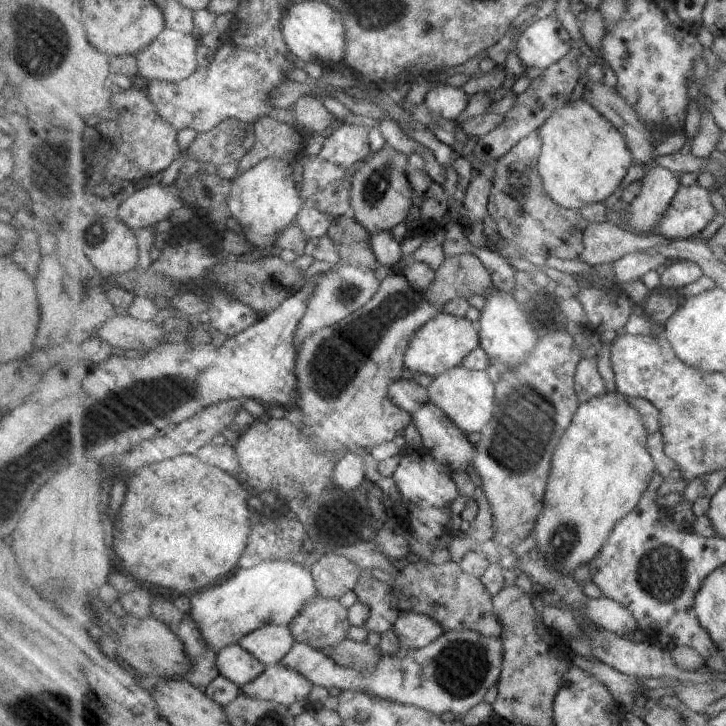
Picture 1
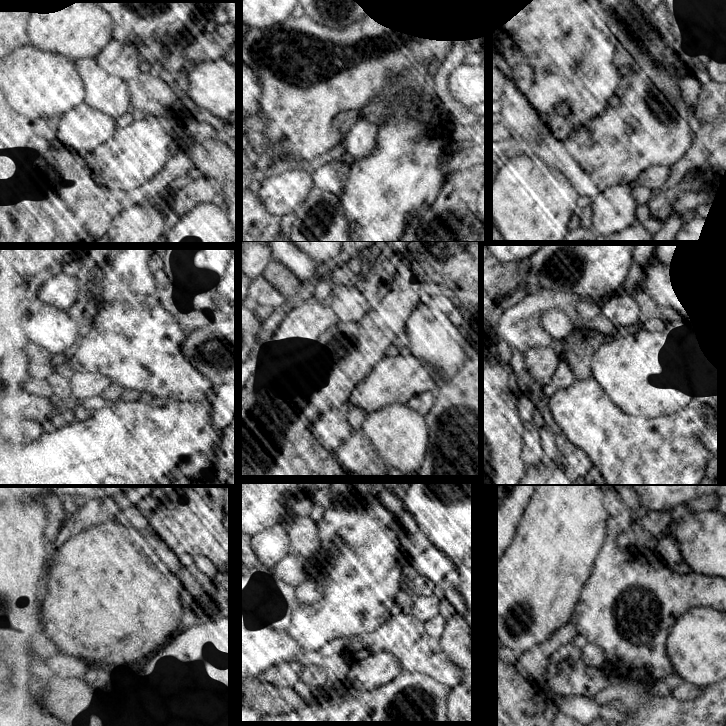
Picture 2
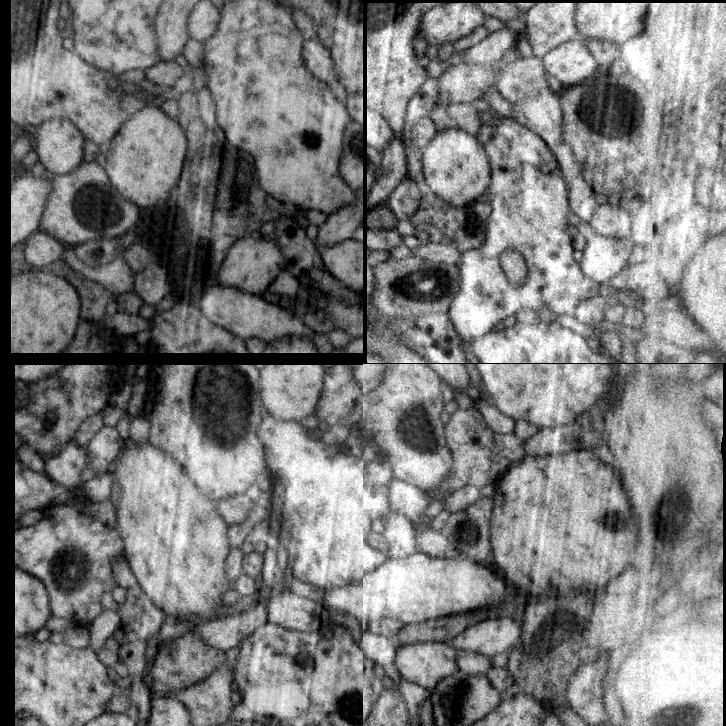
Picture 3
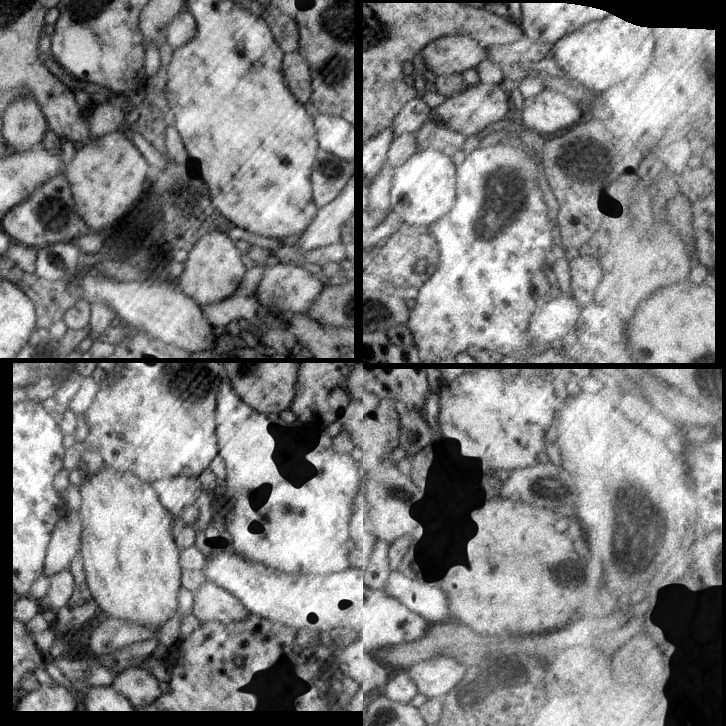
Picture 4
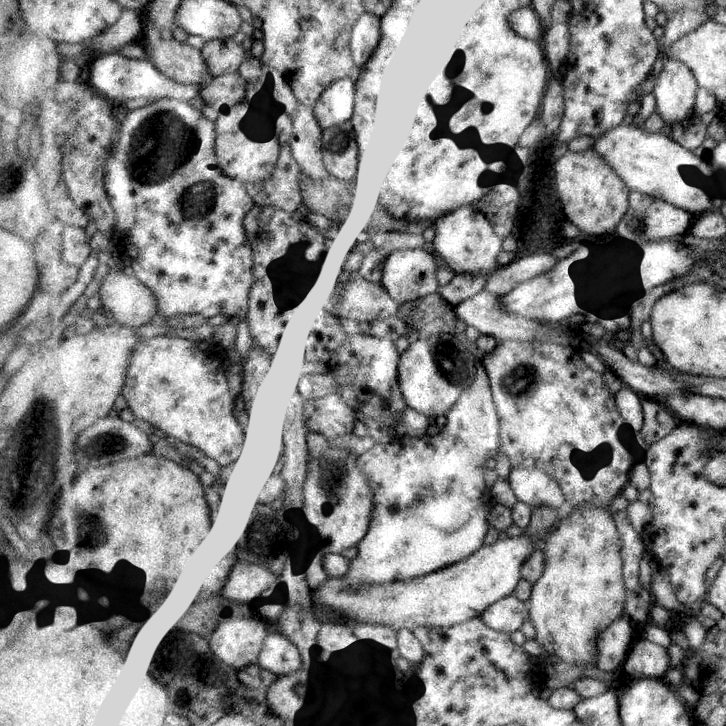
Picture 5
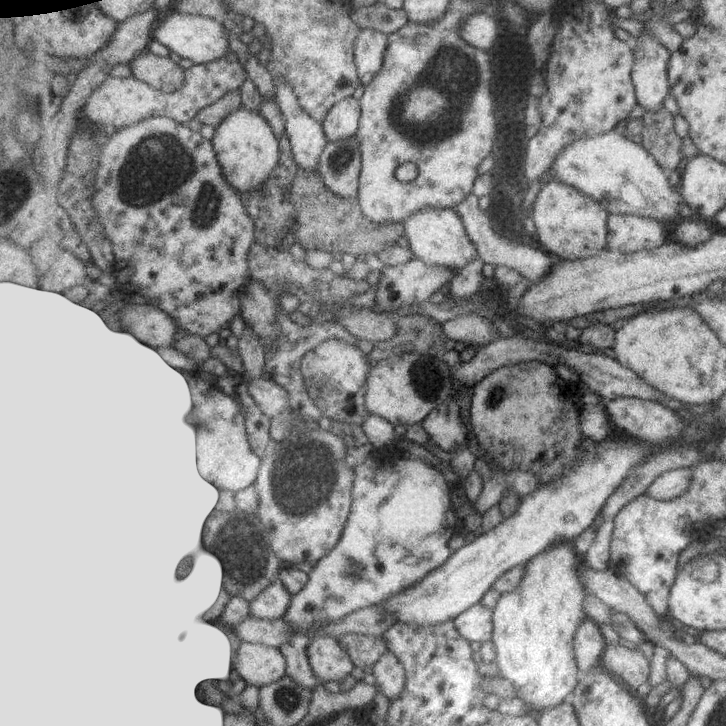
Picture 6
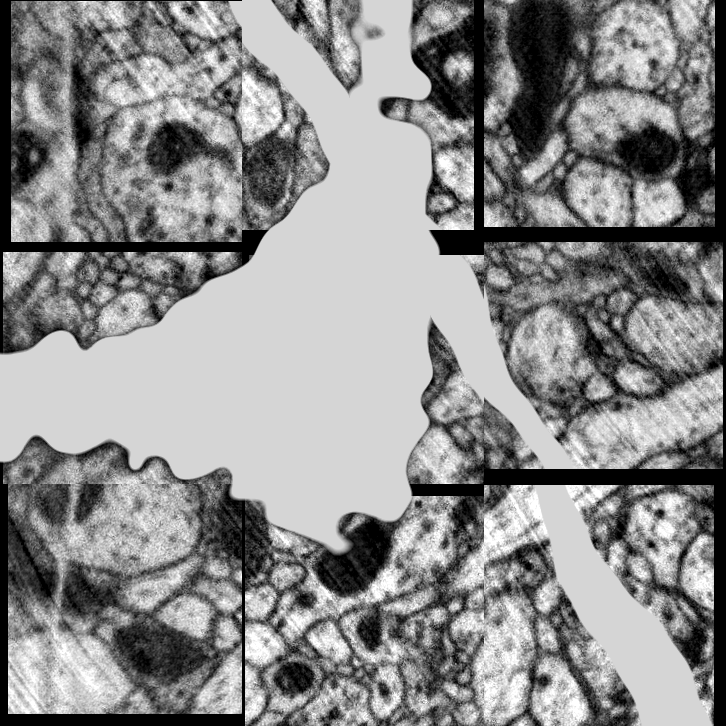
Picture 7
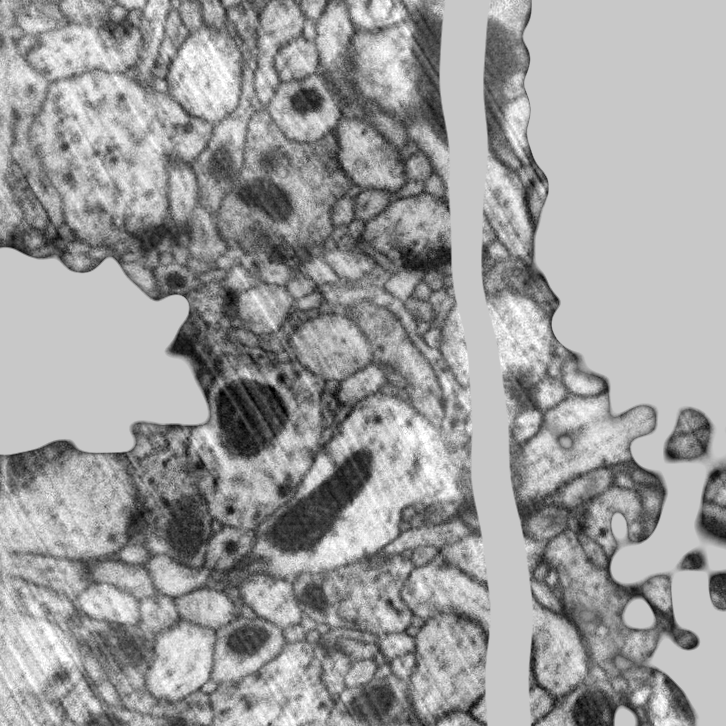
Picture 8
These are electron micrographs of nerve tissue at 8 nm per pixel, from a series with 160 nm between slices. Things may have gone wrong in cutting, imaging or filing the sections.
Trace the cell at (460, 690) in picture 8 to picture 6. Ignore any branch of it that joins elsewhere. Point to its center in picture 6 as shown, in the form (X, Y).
(535, 628)

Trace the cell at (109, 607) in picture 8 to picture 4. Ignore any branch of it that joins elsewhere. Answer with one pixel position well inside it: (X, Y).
(434, 677)

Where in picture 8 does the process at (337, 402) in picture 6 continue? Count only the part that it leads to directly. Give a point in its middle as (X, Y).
(263, 309)

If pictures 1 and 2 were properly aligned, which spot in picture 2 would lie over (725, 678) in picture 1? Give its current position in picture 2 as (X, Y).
(700, 719)

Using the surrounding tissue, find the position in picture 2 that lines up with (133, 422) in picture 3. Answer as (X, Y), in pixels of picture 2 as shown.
(546, 469)

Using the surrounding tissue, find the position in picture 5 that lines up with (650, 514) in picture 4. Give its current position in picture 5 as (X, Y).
(15, 471)

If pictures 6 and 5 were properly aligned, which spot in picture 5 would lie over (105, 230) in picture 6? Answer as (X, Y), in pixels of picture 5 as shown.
(104, 206)

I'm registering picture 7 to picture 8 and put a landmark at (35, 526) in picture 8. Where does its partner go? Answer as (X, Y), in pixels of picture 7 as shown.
(99, 536)

